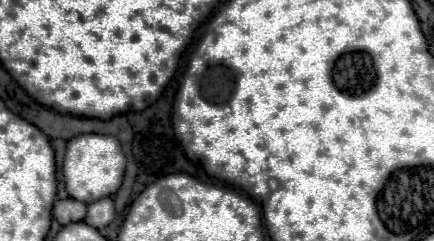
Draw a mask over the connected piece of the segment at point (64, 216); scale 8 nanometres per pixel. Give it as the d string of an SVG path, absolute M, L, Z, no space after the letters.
M66 198L66 200L56 200L56 204L54 204L54 218L58 220L58 224L80 222L84 216L86 216L84 202L76 202L74 198Z

